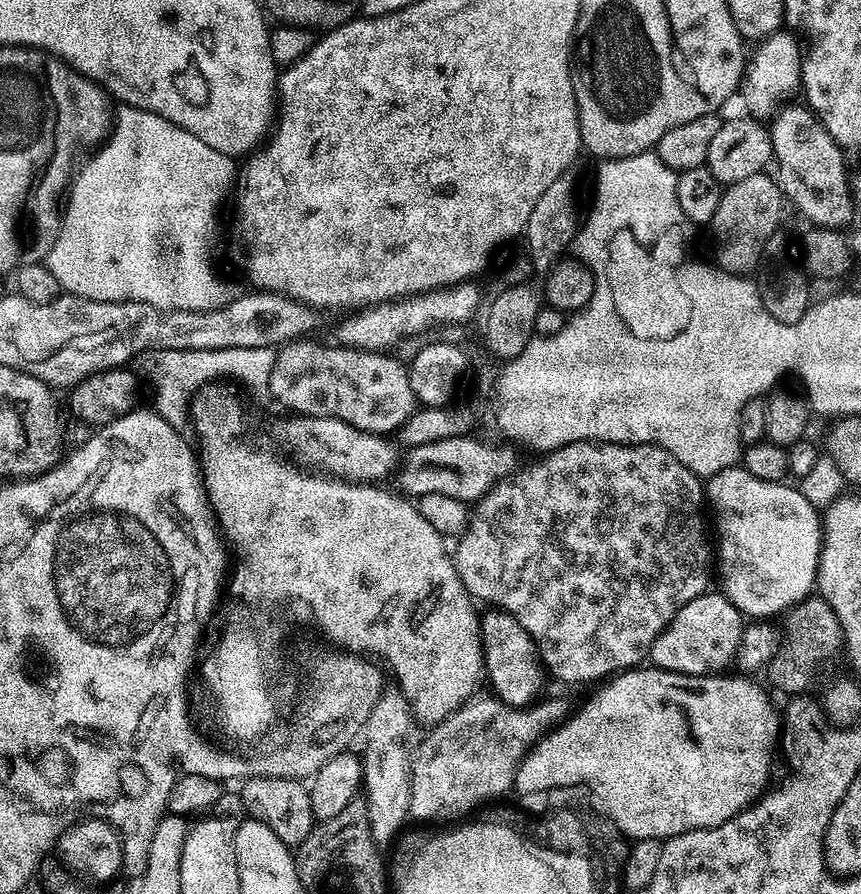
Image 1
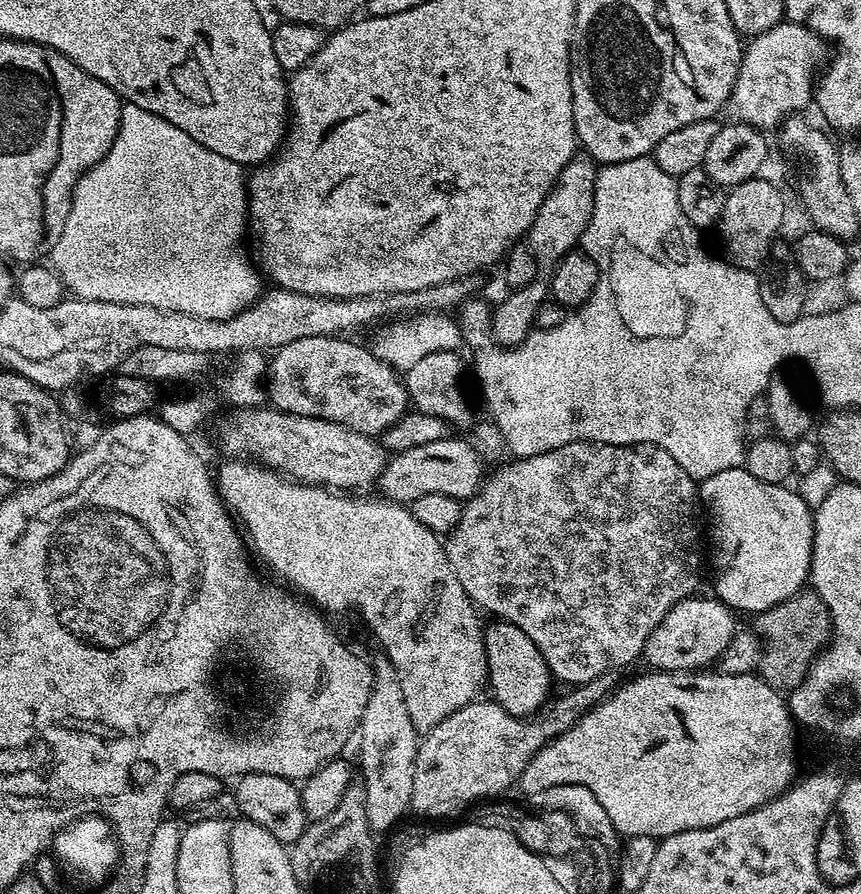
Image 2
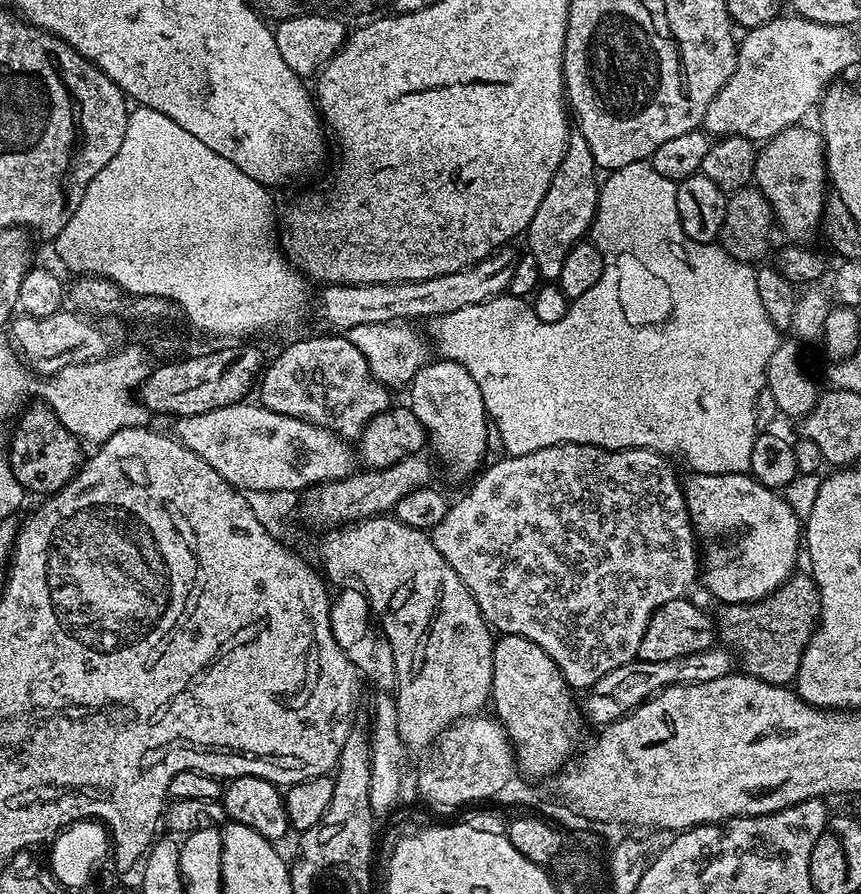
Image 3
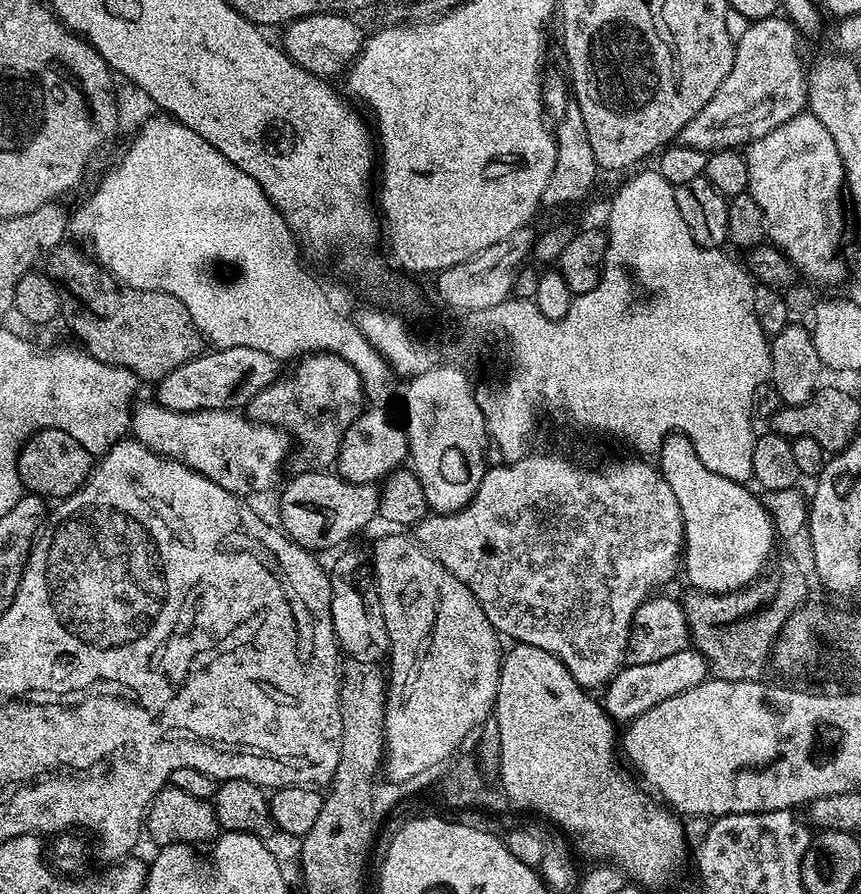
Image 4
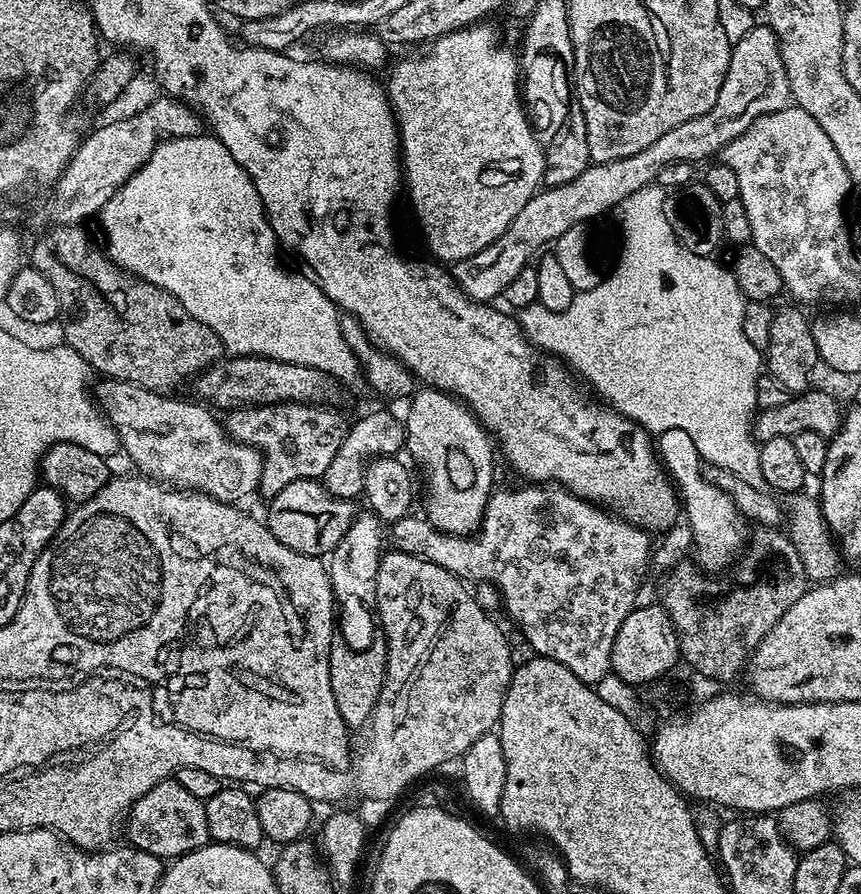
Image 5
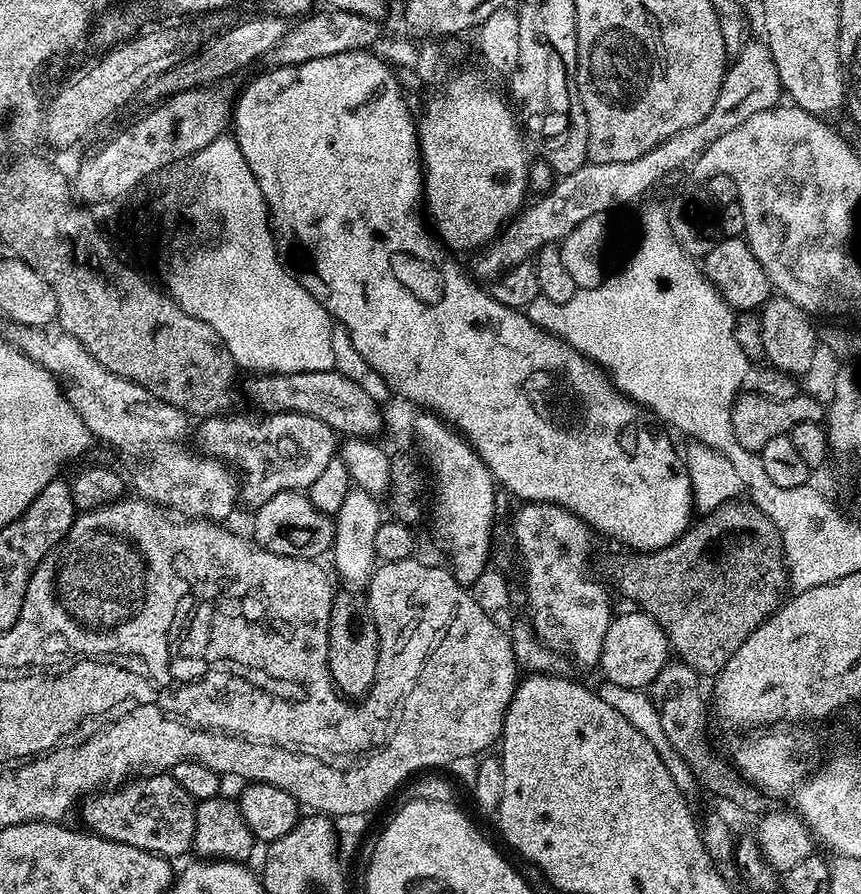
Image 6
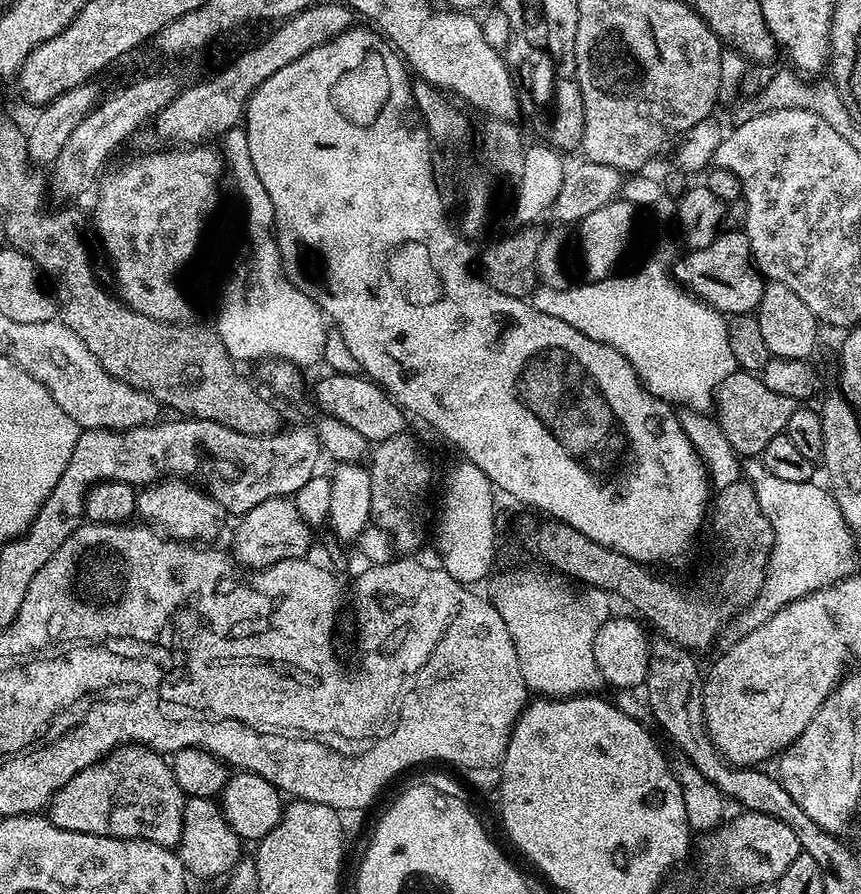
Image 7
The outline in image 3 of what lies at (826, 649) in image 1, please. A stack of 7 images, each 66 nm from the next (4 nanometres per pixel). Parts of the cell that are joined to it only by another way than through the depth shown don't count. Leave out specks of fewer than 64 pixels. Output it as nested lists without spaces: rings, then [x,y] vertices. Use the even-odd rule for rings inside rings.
[[[793,574],[792,577],[785,582],[781,588],[778,590],[774,590],[769,594],[766,598],[762,598],[761,600],[755,600],[754,602],[750,602],[749,604],[726,604],[723,605],[719,610],[720,613],[715,613],[714,616],[714,627],[716,629],[716,635],[718,637],[719,643],[721,645],[727,646],[735,655],[738,657],[738,664],[740,664],[745,673],[747,675],[753,676],[754,678],[758,678],[762,682],[766,682],[767,684],[779,684],[781,686],[788,686],[793,683],[796,679],[796,675],[798,674],[798,666],[800,665],[800,659],[802,658],[802,654],[804,653],[804,647],[806,647],[809,642],[812,640],[813,632],[817,631],[818,625],[820,623],[820,595],[818,594],[818,590],[816,589],[816,584],[813,582],[811,575],[804,574],[804,576],[800,576],[801,574]]]

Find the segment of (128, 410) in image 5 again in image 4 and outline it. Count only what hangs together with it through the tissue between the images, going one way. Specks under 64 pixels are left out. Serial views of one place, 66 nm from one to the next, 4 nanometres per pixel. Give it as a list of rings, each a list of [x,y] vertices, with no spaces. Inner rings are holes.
[[[155,402],[139,404],[132,408],[131,435],[150,451],[190,466],[198,474],[210,478],[210,482],[218,482],[222,490],[230,490],[244,498],[249,495],[247,492],[266,491],[279,478],[290,444],[290,437],[283,428],[257,424],[236,410],[175,412]]]

